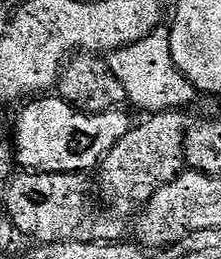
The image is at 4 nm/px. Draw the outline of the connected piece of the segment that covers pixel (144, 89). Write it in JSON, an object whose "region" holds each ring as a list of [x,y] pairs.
{"region":[[[166,27],[155,28],[153,34],[141,38],[139,42],[118,48],[106,60],[124,87],[126,103],[132,104],[132,109],[140,108],[143,114],[187,110],[197,99],[195,87],[191,85],[189,78],[185,78],[185,74],[181,74],[181,70],[177,70],[177,62],[173,62],[171,33]]]}

